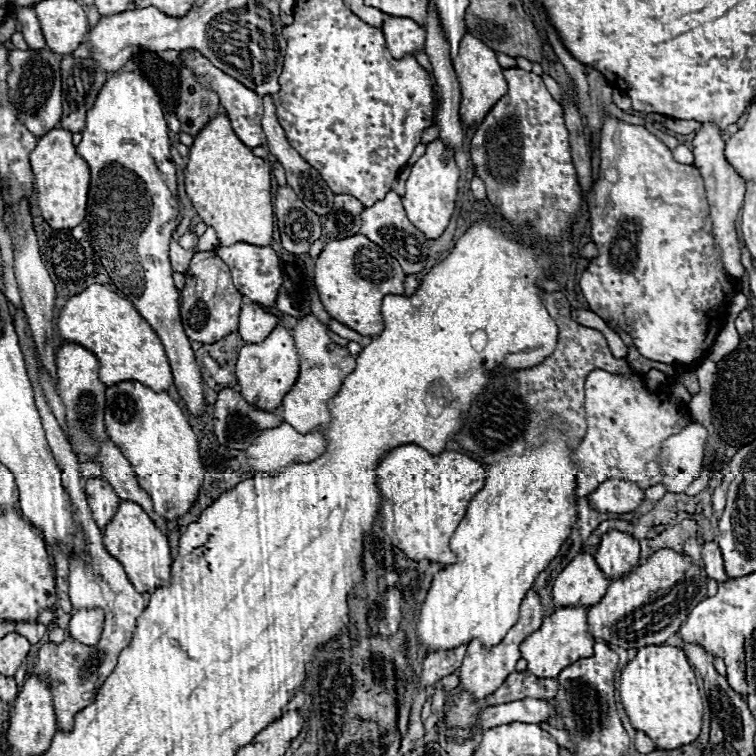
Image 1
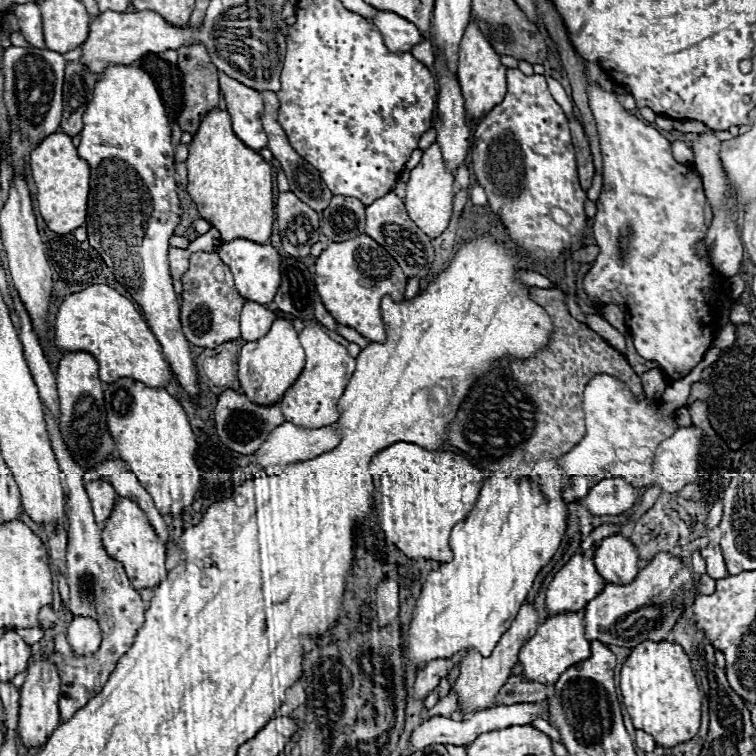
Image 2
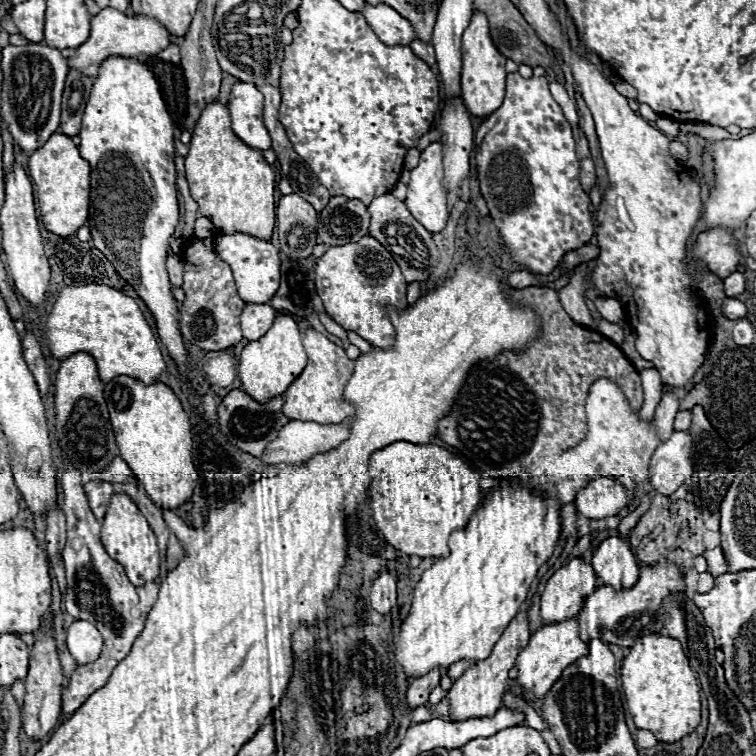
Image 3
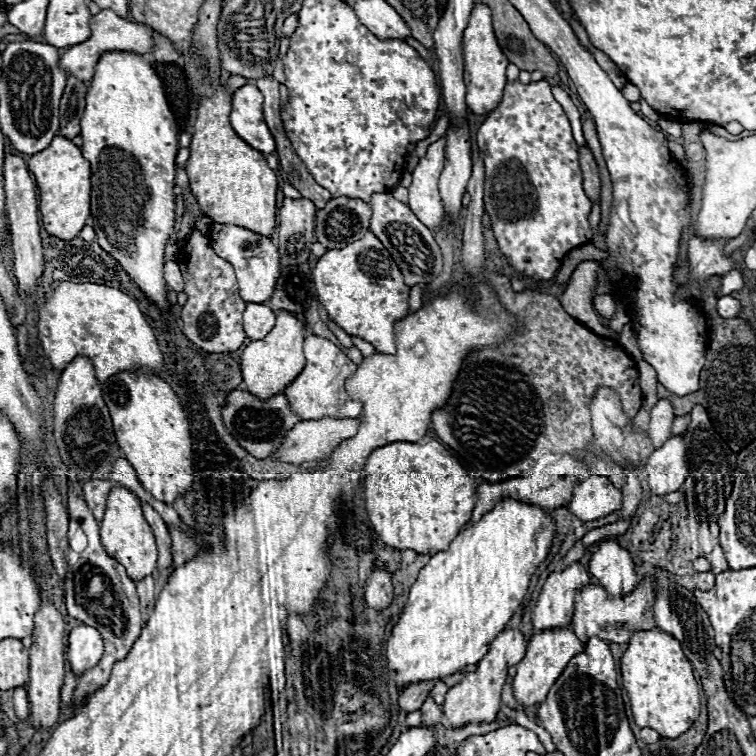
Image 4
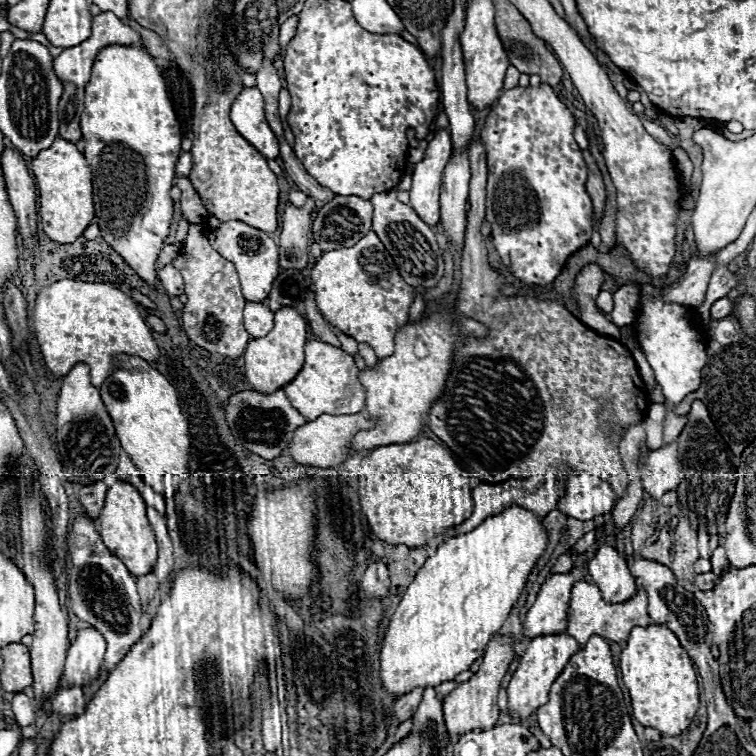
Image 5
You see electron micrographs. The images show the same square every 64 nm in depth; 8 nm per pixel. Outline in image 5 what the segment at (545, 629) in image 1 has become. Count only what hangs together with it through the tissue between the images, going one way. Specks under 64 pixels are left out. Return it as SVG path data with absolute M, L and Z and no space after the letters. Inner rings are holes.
M566 634L534 638L528 644L526 652L522 654L520 664L508 684L508 712L506 714L512 718L518 718L518 720L526 720L532 712L536 712L542 704L546 704L550 688L552 688L554 680L560 676L562 668L566 666L566 660L570 660L570 656L574 652L578 652L580 648L582 646L572 636L566 636Z

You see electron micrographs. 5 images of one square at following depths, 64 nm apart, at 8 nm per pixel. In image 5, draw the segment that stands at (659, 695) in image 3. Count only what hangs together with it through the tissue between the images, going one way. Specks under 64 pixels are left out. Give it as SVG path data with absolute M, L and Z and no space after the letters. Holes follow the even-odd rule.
M664 624L632 628L628 646L620 654L620 672L632 698L634 718L642 726L652 726L664 736L674 736L674 732L684 732L690 726L698 710L696 672L670 628Z

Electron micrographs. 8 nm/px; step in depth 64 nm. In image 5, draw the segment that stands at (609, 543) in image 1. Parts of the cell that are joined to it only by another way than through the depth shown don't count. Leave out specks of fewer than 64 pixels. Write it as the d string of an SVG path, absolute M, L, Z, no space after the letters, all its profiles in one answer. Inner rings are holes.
M600 546L596 556L588 562L588 572L592 582L600 588L602 598L610 604L626 602L636 594L636 584L630 576L628 564L612 546Z

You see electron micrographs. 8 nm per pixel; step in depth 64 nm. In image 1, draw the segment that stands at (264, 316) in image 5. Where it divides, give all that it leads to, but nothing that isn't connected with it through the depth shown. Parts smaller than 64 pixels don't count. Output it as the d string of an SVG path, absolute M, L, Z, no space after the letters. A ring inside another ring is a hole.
M244 304L240 312L238 334L244 338L244 342L258 344L274 330L276 324L278 324L278 318L274 314L268 314L262 306Z

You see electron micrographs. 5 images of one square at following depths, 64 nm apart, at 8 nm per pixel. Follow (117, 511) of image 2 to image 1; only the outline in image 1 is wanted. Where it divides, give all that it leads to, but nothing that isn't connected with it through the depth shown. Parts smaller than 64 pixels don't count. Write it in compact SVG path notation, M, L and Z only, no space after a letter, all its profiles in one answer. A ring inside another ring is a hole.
M122 500L116 514L104 528L106 550L124 566L130 582L138 592L154 592L170 580L170 550L168 538L154 526L148 514L134 502Z

